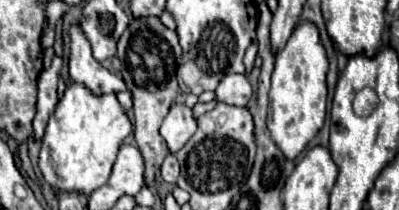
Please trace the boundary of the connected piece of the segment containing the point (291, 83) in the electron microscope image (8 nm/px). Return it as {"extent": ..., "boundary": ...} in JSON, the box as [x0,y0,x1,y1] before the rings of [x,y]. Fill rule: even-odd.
{"extent":[268,22,328,160],"boundary":[[[312,22],[298,24],[286,46],[276,54],[272,86],[268,94],[270,96],[268,130],[274,144],[284,152],[288,160],[294,160],[324,124],[326,72],[328,72],[328,60],[326,60],[326,50],[320,44],[318,28]]]}

